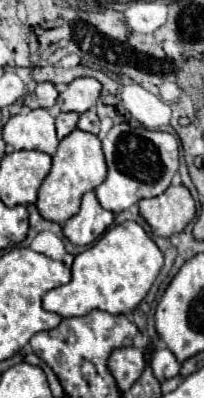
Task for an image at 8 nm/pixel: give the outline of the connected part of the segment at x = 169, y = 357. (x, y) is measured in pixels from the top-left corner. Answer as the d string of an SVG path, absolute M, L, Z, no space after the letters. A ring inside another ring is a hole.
M161 348L159 352L153 354L151 368L153 368L153 374L157 376L157 380L163 382L163 380L177 376L181 370L181 364L177 362L177 358L173 358L173 352L169 348Z

